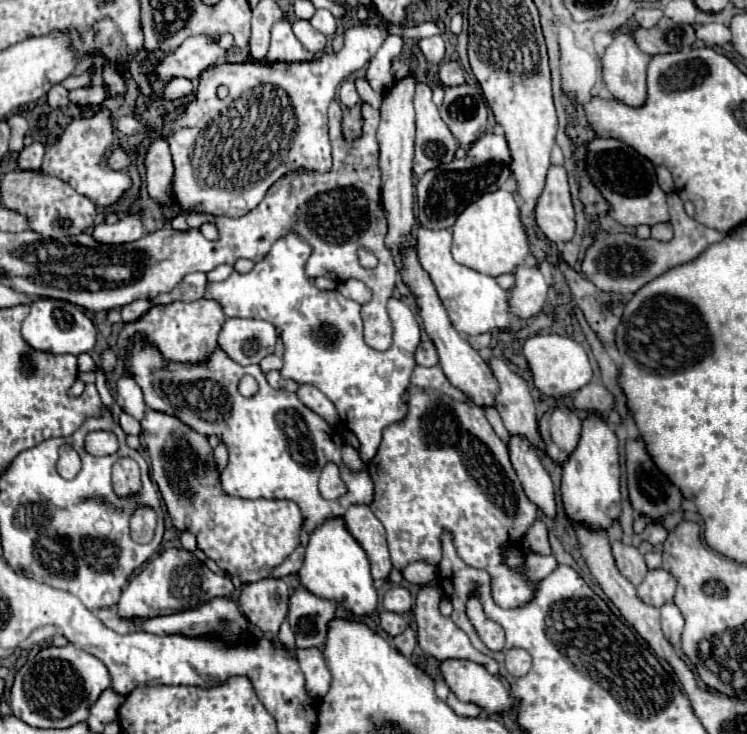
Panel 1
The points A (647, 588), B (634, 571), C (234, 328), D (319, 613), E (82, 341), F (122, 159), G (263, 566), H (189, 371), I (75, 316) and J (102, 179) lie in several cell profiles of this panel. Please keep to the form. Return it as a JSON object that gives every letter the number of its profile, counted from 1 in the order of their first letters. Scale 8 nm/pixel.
{"A":1,"B":2,"C":3,"D":4,"E":5,"F":6,"G":7,"H":8,"I":5,"J":9}

